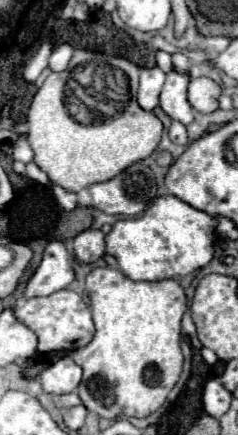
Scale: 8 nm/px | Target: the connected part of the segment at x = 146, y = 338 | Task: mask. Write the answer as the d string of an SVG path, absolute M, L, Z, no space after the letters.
M108 266L94 268L86 276L85 282L86 298L82 294L78 296L94 316L96 334L88 346L70 352L70 358L74 358L74 362L78 362L78 366L82 366L84 370L82 382L78 386L78 396L90 412L102 418L120 418L120 416L144 418L156 412L164 404L166 396L170 394L182 372L180 342L182 314L186 312L184 288L174 278L166 278L160 282L134 282L120 270Z

